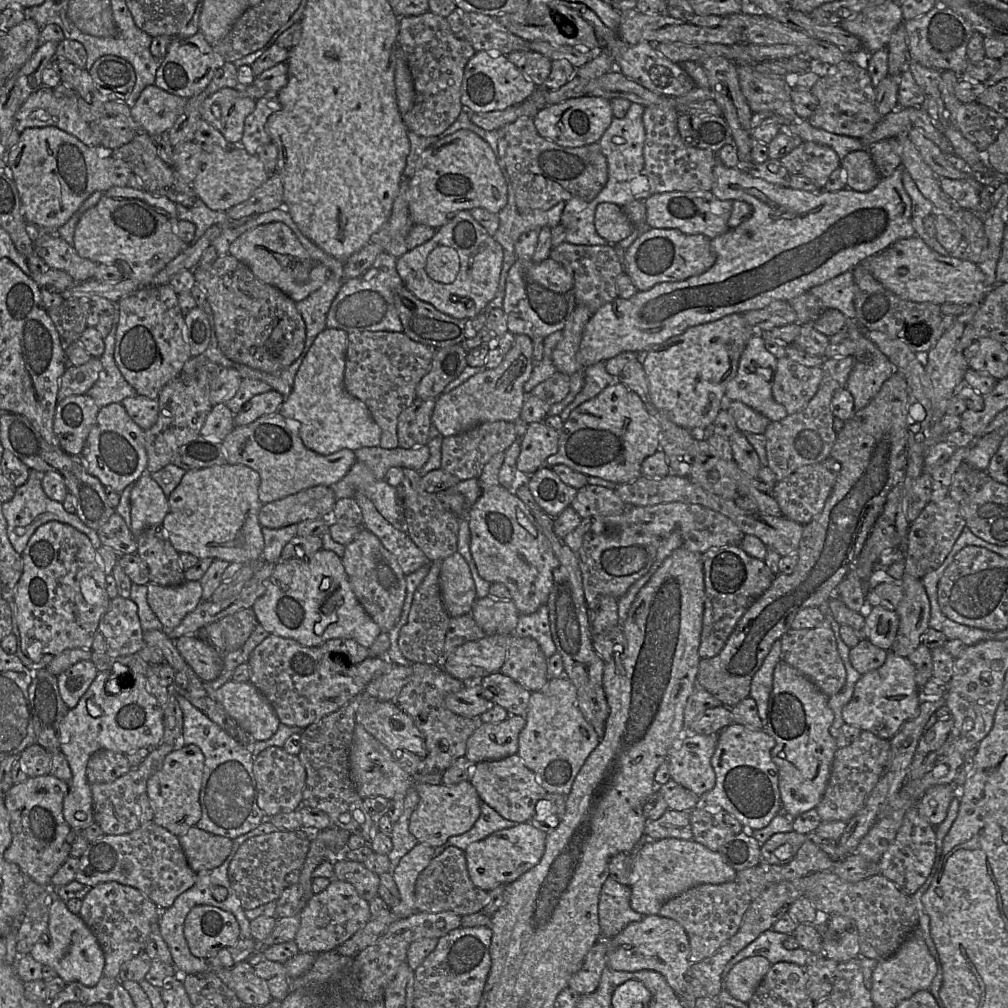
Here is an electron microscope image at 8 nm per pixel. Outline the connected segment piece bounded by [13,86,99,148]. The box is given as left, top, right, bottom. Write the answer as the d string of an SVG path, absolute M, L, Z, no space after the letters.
M41 86L32 93L22 104L13 118L13 129L21 133L26 128L55 126L78 138L83 144L91 148L99 147L98 138L91 130L90 124L79 115L77 94L58 97L52 88Z

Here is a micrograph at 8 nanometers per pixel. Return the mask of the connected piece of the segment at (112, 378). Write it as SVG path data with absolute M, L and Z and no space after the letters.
M117 303L115 313L112 315L112 329L104 338L105 349L99 358L102 364L98 380L87 391L86 395L93 398L99 408L111 403L121 403L125 398L137 395L135 389L125 380L114 360L115 335L118 323Z

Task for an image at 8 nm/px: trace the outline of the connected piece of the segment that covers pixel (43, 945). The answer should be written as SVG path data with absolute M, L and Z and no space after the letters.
M61 899L53 905L47 930L36 942L30 955L42 965L51 966L67 984L79 982L93 987L104 975L105 957L96 937L81 917L70 912L66 902Z

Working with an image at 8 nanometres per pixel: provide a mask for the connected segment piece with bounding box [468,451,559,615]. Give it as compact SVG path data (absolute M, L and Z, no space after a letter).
M505 451L494 455L483 467L478 483L481 495L468 511L471 534L470 551L479 575L487 582L500 583L507 587L519 614L529 615L547 604L553 587L553 571L559 566L549 540L527 506L514 493L500 485L498 474L505 459Z

